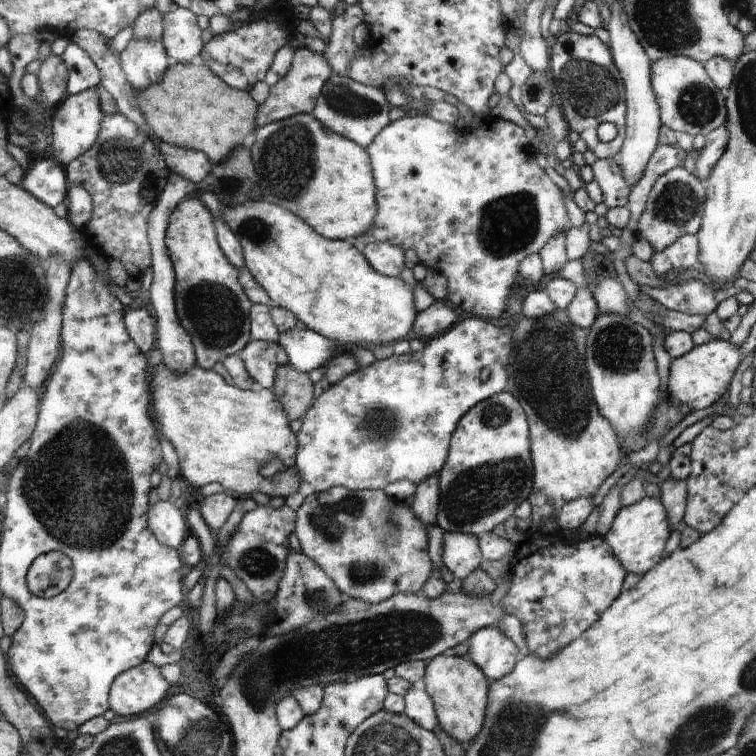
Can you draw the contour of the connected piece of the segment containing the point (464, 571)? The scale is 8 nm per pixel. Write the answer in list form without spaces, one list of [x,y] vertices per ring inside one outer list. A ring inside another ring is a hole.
[[[446,533],[442,542],[442,562],[461,581],[469,577],[484,561],[476,535]]]

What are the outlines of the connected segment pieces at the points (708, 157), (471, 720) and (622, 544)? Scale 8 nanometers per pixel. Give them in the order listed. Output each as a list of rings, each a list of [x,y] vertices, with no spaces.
[[[727,126],[719,127],[718,130],[712,130],[705,135],[705,145],[701,149],[699,157],[696,158],[696,172],[698,178],[702,181],[707,181],[711,171],[714,169],[716,162],[724,154],[729,137]]]
[[[450,652],[435,657],[427,664],[424,679],[425,692],[434,704],[438,726],[458,744],[469,747],[480,734],[484,723],[490,681],[470,658]]]
[[[645,497],[628,507],[622,507],[616,518],[614,518],[610,530],[602,537],[606,544],[613,550],[618,562],[622,563],[626,572],[644,576],[649,573],[654,564],[659,564],[664,552],[664,544],[670,536],[669,514],[666,514],[666,507],[662,506],[659,498]]]

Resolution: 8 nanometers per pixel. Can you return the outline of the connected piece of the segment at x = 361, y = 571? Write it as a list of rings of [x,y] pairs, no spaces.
[[[334,486],[323,492],[306,491],[304,503],[297,511],[296,536],[303,554],[316,562],[348,599],[380,604],[394,594],[418,594],[432,574],[426,526],[416,518],[414,510],[391,500],[382,489],[354,491]]]

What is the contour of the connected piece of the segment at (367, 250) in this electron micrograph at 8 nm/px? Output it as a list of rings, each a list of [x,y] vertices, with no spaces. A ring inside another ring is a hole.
[[[369,241],[361,246],[361,252],[365,255],[370,266],[385,276],[400,276],[400,272],[404,268],[402,248],[394,246],[390,242]]]

